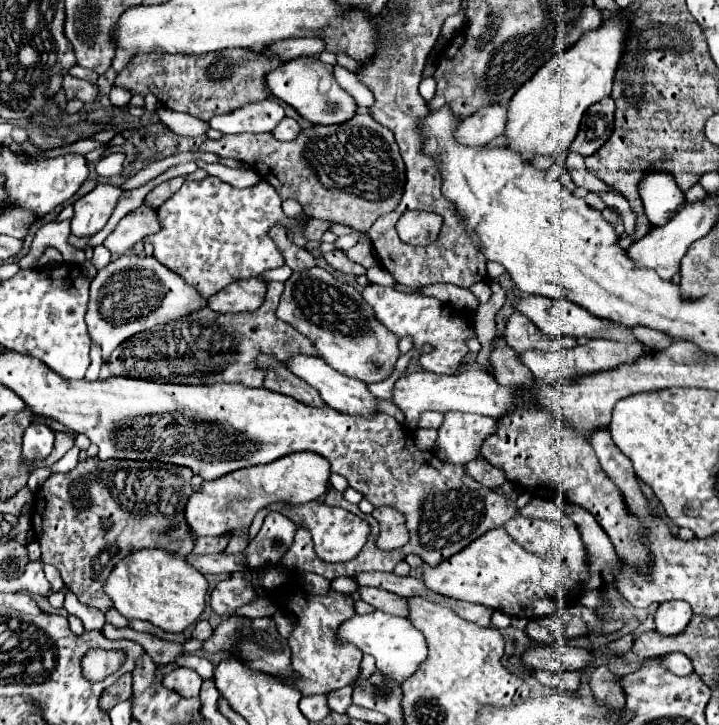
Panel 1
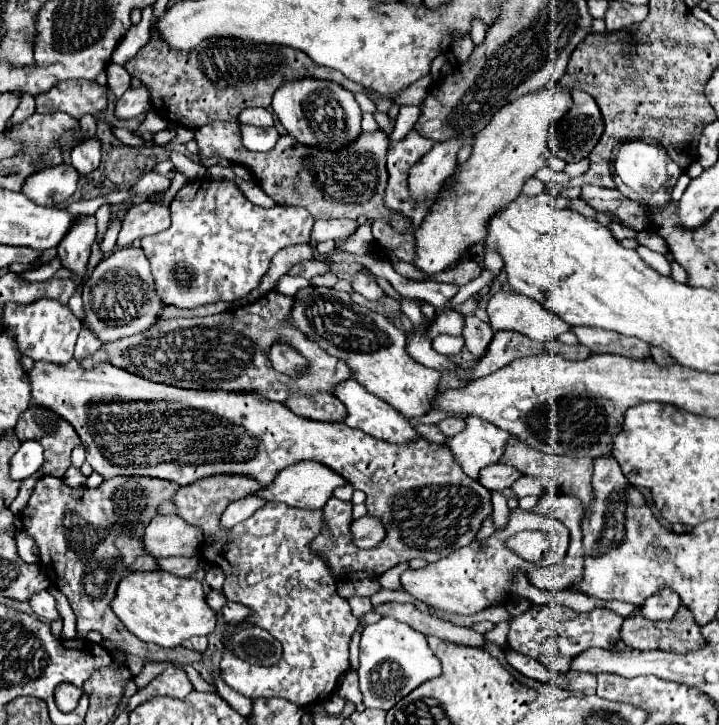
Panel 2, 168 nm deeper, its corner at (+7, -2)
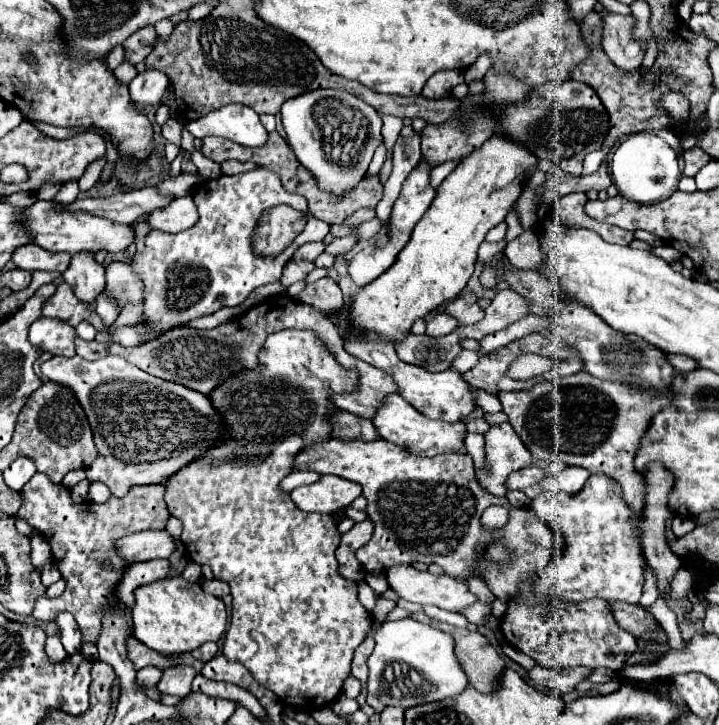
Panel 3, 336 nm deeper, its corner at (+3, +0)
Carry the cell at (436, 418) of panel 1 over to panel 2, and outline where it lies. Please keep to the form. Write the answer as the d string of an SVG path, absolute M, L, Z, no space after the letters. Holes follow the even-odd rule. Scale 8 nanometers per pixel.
M447 417L447 419L439 421L437 427L445 435L455 435L455 433L459 433L459 429L463 429L463 419L461 417Z

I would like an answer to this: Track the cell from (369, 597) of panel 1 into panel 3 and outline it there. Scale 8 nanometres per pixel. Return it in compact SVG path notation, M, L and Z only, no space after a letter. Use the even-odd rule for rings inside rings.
M413 613L411 617L443 633L449 633L455 639L455 655L459 655L463 671L469 677L469 685L473 685L479 693L493 693L499 689L505 663L497 655L493 645L479 631L453 627L453 625L435 621L425 613Z

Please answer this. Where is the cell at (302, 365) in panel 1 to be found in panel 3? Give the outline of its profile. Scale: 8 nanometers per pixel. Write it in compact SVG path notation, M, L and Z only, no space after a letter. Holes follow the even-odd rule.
M389 395L385 399L385 405L379 407L379 413L373 419L379 435L385 441L391 441L407 451L411 451L413 455L427 455L427 457L435 457L439 453L467 453L465 449L465 423L445 423L445 421L435 421L425 417L423 413L419 413L413 405L409 405L401 395Z

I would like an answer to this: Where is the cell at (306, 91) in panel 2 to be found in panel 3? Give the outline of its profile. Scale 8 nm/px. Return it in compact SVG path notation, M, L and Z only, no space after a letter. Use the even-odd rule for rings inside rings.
M319 89L289 99L281 109L287 143L291 145L297 161L309 169L317 187L327 195L343 199L353 191L373 159L377 145L383 141L383 121L379 113L355 95L339 89Z

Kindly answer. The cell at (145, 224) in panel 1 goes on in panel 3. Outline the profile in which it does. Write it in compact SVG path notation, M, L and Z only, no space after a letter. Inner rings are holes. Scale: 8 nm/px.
M191 195L175 199L171 205L149 213L149 225L165 233L179 233L193 227L199 221L197 207Z

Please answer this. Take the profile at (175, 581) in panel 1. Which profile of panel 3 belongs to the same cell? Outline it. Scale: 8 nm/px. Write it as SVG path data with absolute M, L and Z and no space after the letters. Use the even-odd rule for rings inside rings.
M183 577L143 585L139 591L135 591L135 599L133 635L161 655L191 653L207 641L217 643L227 629L225 603L213 595L207 595L199 583L189 583Z

